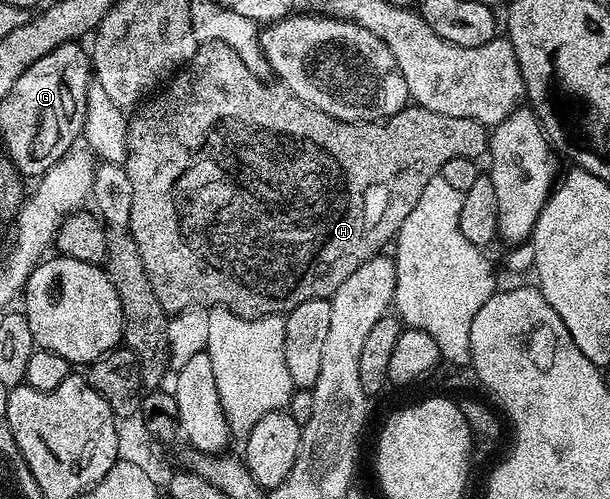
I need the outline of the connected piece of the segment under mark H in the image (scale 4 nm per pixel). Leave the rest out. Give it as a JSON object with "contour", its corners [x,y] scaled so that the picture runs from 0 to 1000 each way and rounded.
{"contour":[[[364,84],[330,86],[318,116],[311,116],[311,124],[274,162],[267,180],[231,206],[208,242],[207,339],[218,373],[218,405],[207,457],[216,467],[226,509],[233,509],[239,557],[246,557],[246,573],[259,605],[266,605],[269,625],[287,629],[303,625],[307,617],[359,613],[375,617],[397,637],[415,641],[469,629],[482,621],[482,613],[495,613],[495,605],[543,597],[554,573],[561,573],[561,565],[567,565],[567,557],[574,557],[574,549],[580,549],[590,529],[598,529],[608,513],[634,499],[630,495],[634,489],[638,495],[648,483],[648,455],[623,457],[630,449],[630,431],[662,435],[670,417],[685,405],[692,381],[698,381],[698,365],[718,353],[738,317],[780,321],[800,301],[802,259],[777,236],[738,236],[731,228],[711,228],[711,220],[664,212],[652,228],[634,232],[631,240],[549,240],[541,228],[495,204],[457,166],[431,168],[426,160],[431,158],[413,144],[403,124],[397,124],[397,116],[377,100],[377,92]]]}

